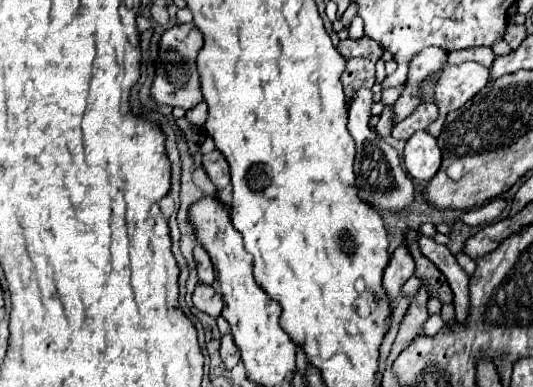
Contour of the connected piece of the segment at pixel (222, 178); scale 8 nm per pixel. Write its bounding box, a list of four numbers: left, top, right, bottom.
[202,150,230,190]

